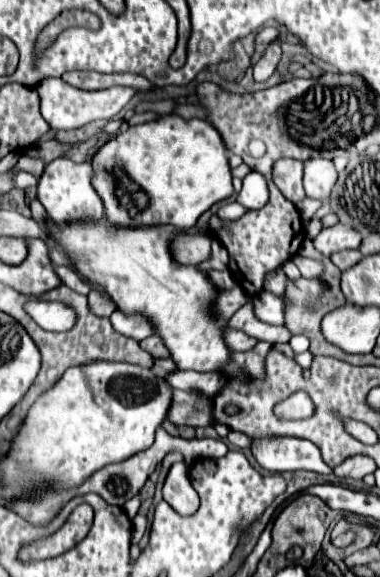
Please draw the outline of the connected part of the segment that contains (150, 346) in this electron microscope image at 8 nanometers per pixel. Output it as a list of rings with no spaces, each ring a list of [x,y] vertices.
[[[151,335],[151,337],[143,339],[143,341],[141,341],[141,349],[145,349],[147,353],[151,353],[155,359],[165,359],[165,357],[169,357],[167,347],[163,345],[163,341],[161,341],[157,335]]]

